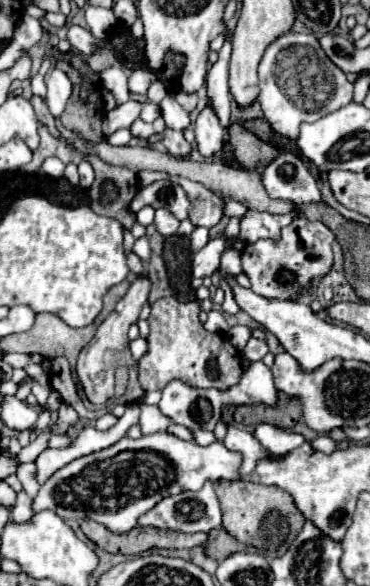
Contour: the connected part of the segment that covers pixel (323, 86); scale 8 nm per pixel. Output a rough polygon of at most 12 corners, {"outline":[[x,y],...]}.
{"outline":[[312,33],[264,53],[260,105],[298,139],[302,121],[348,105],[354,85]]}

